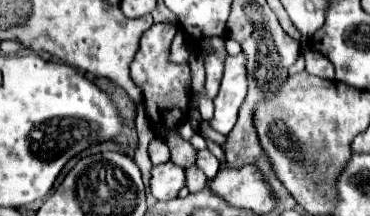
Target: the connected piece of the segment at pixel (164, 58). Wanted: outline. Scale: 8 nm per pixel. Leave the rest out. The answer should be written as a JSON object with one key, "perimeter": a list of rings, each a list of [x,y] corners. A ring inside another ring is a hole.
{"perimeter":[[[156,23],[152,25],[140,39],[140,49],[130,65],[134,83],[142,89],[146,99],[146,113],[150,119],[150,125],[164,133],[166,145],[170,147],[172,161],[180,167],[190,167],[196,159],[196,149],[186,143],[182,137],[178,137],[178,123],[188,115],[188,103],[190,103],[190,67],[188,65],[174,65],[170,63],[170,43],[176,35],[178,27],[172,23]]]}

